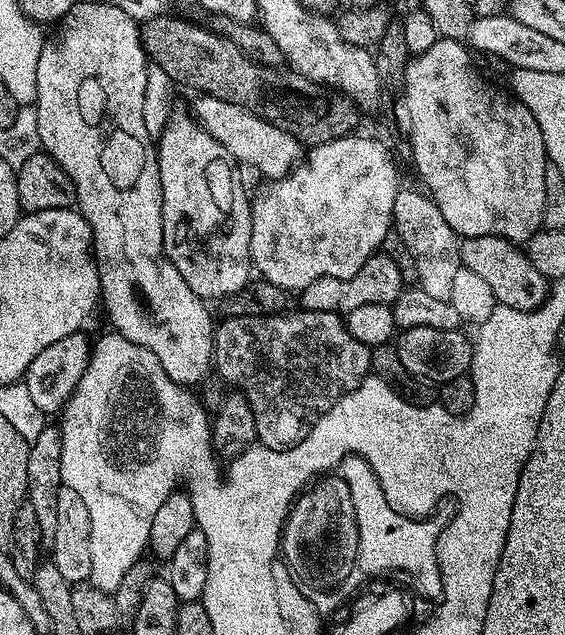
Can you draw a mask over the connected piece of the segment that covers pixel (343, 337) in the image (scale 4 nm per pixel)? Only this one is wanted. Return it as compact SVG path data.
M291 308L281 314L249 316L242 314L236 318L224 317L223 323L213 330L215 348L213 370L224 383L236 382L238 389L247 399L249 408L255 406L259 432L271 446L283 446L294 442L302 434L309 417L342 394L348 387L355 386L364 367L370 346L361 344L347 331L346 321L333 312L313 312L302 308Z

